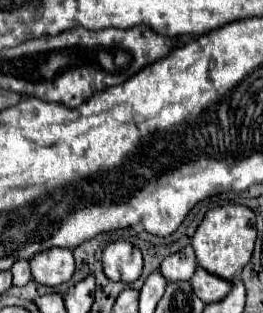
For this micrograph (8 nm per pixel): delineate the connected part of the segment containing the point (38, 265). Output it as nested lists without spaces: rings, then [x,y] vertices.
[[[50,248],[30,260],[32,278],[44,286],[60,286],[74,274],[74,256],[66,248]]]

